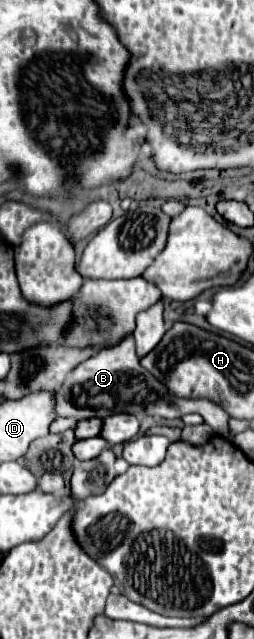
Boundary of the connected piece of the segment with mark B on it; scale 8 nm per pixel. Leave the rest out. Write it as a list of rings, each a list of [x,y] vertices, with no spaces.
[[[125,338],[111,350],[101,350],[95,356],[81,362],[75,370],[69,372],[61,388],[55,390],[55,414],[59,418],[101,418],[103,404],[107,406],[105,410],[113,414],[127,412],[135,416],[149,414],[159,418],[181,418],[189,412],[197,412],[215,430],[215,434],[225,434],[225,426],[229,420],[229,416],[209,400],[183,400],[167,394],[167,388],[161,382],[157,382],[145,368],[141,368],[135,356],[133,338]]]

